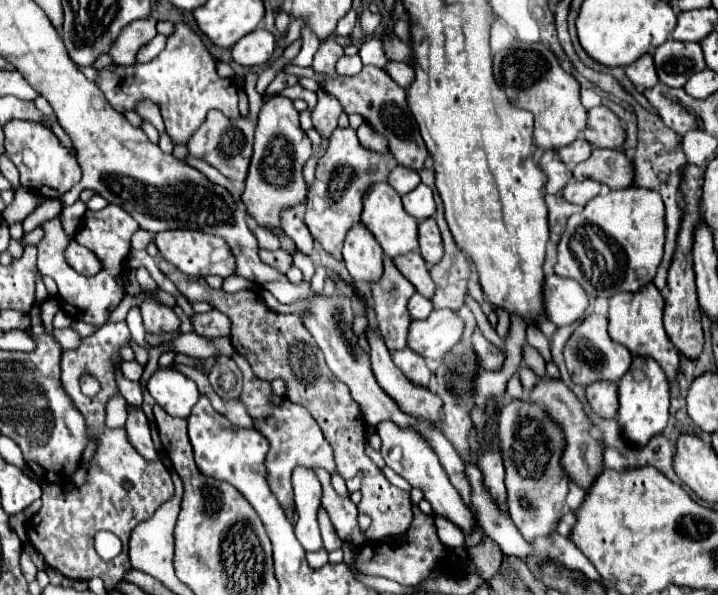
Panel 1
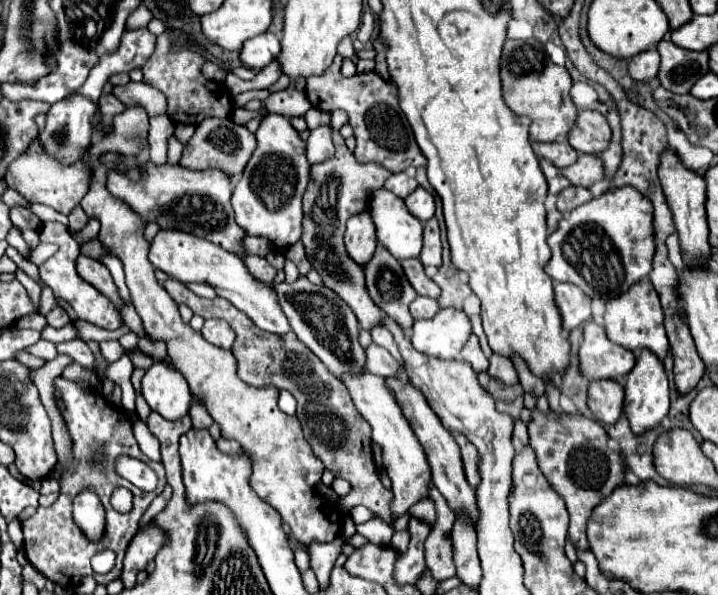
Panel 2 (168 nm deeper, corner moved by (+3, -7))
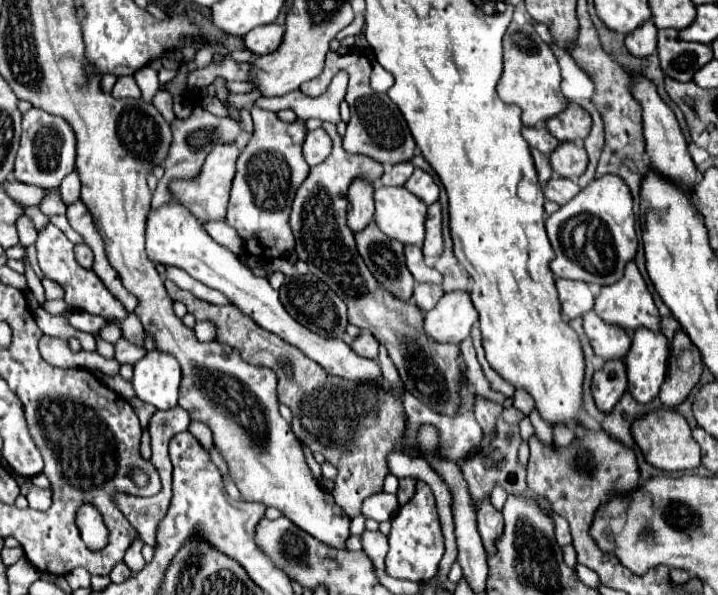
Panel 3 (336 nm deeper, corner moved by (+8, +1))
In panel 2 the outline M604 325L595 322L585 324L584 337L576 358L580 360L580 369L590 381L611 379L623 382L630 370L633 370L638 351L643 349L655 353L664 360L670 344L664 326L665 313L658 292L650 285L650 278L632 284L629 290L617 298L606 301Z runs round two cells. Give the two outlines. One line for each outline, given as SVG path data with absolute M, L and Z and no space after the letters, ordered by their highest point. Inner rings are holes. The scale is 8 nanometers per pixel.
M642 278L641 281L632 284L629 290L617 298L606 301L605 304L605 331L607 338L613 343L624 346L629 351L638 353L643 349L655 353L660 360L664 360L670 344L664 326L665 313L662 308L658 292L650 285L650 278Z
M595 322L585 324L584 337L580 349L576 353L576 358L580 360L580 369L590 381L600 379L611 379L623 382L630 370L633 370L636 362L636 353L627 350L624 346L611 342L607 338L607 333L603 326Z

